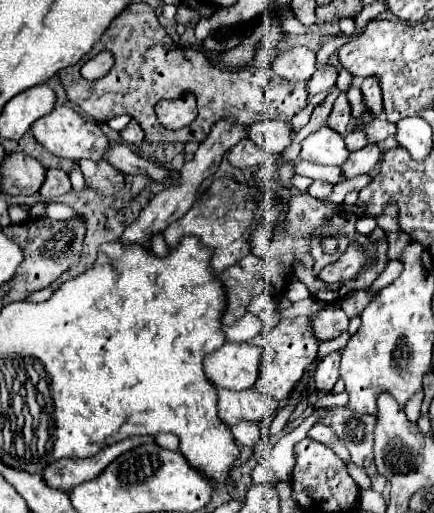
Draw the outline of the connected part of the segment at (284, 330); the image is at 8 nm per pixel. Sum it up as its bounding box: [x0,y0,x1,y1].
[256,317,318,401]

